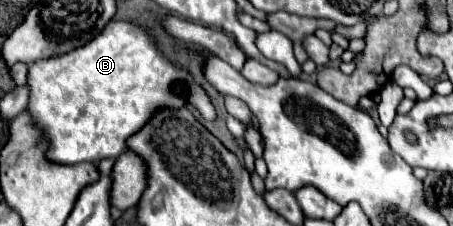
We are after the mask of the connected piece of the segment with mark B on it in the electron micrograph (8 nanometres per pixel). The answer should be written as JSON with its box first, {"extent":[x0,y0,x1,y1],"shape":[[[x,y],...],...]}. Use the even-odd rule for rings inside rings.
{"extent":[26,21,216,165],"shape":[[[110,21],[102,35],[86,43],[86,47],[70,51],[70,55],[42,59],[40,63],[30,65],[26,85],[30,87],[26,111],[32,117],[32,125],[48,139],[44,157],[58,165],[98,163],[100,159],[108,157],[116,159],[126,151],[126,139],[138,131],[138,127],[142,127],[142,123],[146,123],[146,119],[150,119],[158,107],[184,107],[192,103],[204,119],[212,121],[216,117],[206,93],[194,83],[194,79],[164,59],[146,31],[128,21]]]}

